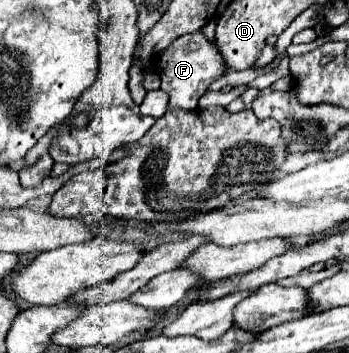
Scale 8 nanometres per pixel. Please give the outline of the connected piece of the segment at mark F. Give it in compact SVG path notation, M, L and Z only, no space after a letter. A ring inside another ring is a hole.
M202 31L182 35L162 55L162 91L170 95L170 107L192 111L198 107L198 99L206 93L208 85L226 73L228 65L216 43L208 41Z

